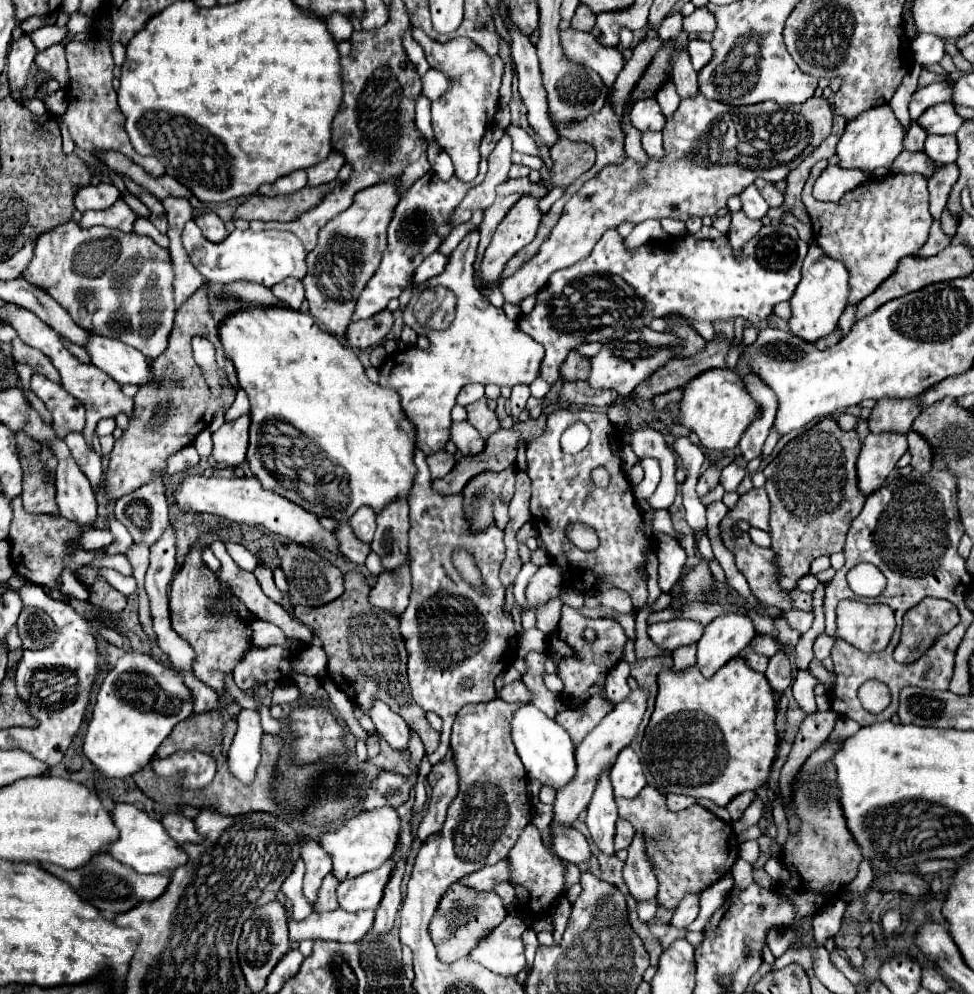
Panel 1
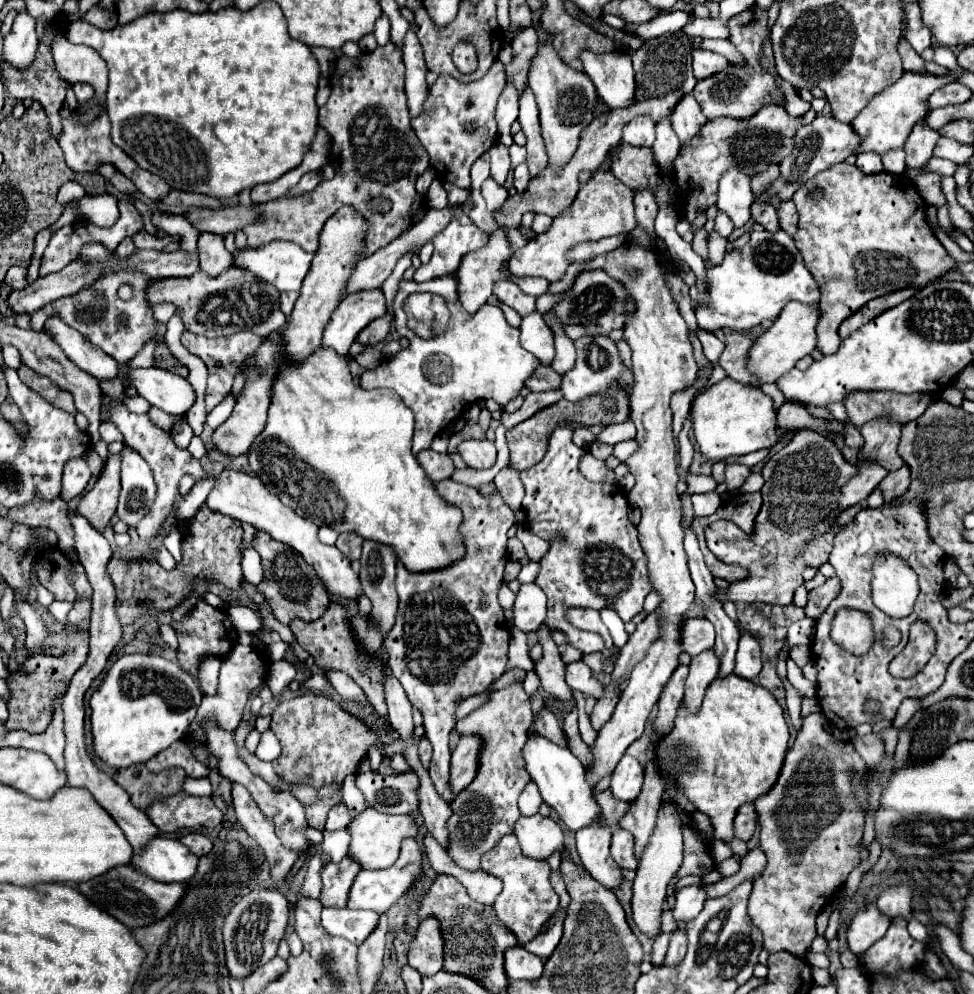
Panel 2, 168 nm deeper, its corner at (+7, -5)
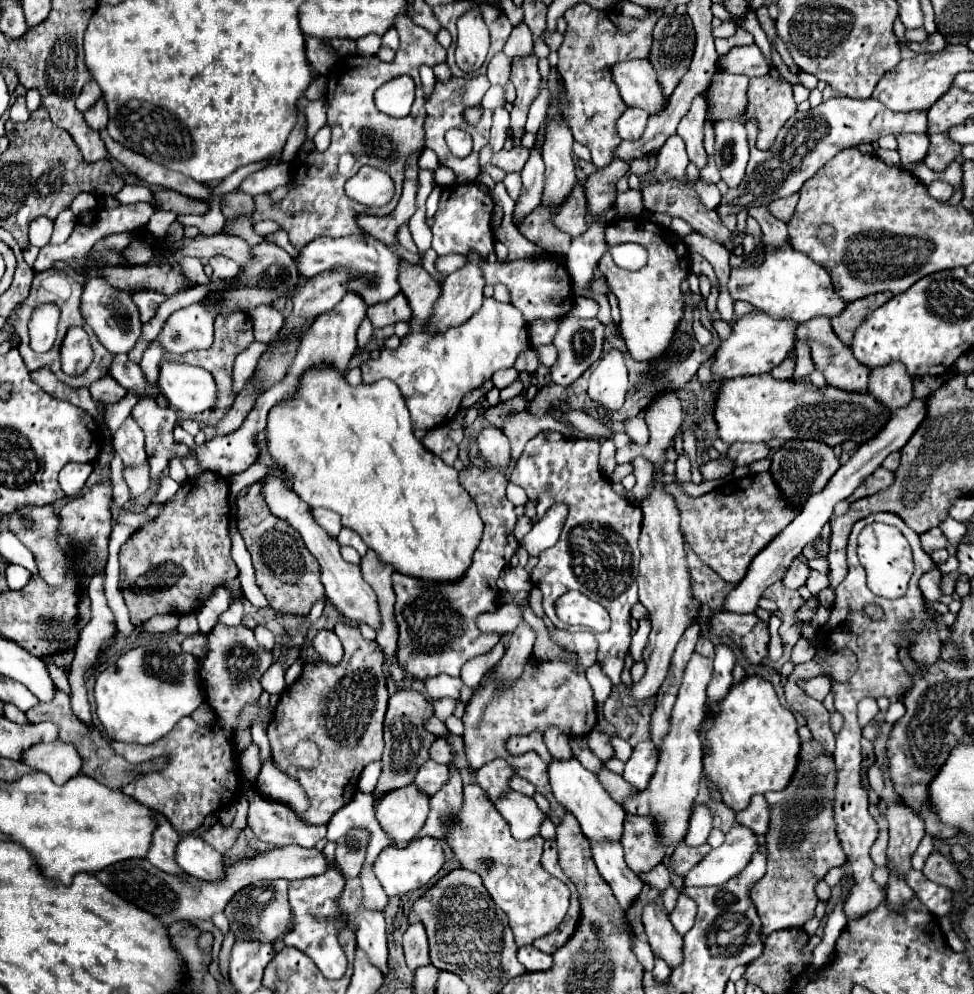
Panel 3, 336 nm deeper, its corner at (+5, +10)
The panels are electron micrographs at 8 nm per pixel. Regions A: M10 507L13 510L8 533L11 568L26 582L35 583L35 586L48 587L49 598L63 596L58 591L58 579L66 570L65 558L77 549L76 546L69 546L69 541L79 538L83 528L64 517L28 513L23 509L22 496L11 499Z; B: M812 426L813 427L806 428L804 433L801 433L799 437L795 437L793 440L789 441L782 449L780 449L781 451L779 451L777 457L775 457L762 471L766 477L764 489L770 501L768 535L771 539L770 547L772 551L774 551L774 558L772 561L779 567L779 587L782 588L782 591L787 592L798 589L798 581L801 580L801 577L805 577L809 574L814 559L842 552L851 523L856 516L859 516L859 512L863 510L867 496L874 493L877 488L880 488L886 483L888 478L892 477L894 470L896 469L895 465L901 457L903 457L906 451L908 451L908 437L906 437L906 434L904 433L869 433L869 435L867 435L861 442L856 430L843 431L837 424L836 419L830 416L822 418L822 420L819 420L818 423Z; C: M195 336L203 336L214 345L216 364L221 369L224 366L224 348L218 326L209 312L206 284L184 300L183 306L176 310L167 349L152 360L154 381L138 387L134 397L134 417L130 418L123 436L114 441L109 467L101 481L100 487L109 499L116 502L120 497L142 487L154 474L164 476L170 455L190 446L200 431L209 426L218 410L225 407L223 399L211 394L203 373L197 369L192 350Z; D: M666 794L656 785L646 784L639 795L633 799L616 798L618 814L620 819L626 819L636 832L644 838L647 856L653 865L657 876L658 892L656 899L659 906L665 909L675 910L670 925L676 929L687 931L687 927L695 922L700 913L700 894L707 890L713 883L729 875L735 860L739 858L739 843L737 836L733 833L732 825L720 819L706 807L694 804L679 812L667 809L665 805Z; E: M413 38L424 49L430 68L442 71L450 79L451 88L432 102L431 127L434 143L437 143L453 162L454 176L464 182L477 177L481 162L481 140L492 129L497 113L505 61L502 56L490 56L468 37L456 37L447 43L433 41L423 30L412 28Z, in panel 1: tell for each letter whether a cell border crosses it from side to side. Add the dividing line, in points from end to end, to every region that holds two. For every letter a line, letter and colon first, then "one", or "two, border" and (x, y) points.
A: one
B: two, border (862, 442), (855, 466), (858, 488), (866, 496)
C: one
D: two, border (699, 894), (689, 893), (673, 909)
E: one

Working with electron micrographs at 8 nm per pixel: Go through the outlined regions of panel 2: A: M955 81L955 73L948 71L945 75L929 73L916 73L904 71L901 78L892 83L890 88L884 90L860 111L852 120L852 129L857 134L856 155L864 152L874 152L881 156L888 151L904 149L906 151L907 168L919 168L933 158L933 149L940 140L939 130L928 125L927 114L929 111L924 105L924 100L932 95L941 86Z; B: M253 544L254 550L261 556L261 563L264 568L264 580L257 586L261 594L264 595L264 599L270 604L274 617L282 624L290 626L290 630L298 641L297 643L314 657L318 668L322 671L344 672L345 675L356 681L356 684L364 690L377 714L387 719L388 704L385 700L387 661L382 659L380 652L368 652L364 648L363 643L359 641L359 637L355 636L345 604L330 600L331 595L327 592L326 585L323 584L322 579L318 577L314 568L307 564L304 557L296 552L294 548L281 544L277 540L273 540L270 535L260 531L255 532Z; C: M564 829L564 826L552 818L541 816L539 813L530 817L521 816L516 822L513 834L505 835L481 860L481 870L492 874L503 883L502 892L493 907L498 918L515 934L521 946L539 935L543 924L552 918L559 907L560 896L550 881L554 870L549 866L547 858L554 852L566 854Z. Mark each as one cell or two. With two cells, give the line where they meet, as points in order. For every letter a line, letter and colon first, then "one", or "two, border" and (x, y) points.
A: two, border (926, 117), (922, 116), (915, 122), (905, 139), (904, 148)
B: two, border (331, 601), (316, 619), (308, 621), (295, 617), (289, 625)
C: two, border (513, 834), (518, 840), (519, 848), (525, 855), (546, 860)

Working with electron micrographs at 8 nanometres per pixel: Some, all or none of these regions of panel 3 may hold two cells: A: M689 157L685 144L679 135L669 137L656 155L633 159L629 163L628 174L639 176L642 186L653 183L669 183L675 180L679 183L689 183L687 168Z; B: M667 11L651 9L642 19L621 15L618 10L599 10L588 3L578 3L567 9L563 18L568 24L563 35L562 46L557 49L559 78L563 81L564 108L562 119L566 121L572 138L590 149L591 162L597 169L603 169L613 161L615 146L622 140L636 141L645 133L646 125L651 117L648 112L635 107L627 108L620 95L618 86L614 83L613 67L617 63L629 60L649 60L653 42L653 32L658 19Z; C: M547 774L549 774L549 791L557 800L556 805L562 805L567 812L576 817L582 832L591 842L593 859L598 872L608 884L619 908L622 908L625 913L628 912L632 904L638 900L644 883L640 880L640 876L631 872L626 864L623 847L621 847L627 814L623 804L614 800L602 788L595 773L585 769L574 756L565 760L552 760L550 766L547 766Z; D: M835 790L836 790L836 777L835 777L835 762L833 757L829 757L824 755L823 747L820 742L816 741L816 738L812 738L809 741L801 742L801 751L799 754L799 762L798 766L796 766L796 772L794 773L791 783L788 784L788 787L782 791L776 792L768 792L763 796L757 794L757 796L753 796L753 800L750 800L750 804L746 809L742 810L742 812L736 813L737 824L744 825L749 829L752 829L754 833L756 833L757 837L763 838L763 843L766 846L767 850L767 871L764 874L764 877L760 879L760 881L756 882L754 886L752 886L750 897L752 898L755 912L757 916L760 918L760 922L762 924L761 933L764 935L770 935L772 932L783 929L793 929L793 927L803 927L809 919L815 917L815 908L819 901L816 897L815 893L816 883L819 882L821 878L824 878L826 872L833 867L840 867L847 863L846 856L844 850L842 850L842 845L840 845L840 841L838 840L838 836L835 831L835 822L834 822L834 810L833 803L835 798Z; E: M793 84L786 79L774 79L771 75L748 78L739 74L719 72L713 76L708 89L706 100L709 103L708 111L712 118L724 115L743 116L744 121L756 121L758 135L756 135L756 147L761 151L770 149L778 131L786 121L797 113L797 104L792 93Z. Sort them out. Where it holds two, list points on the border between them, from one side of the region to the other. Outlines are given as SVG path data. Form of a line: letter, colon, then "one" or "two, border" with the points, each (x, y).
A: two, border (656, 155), (652, 168), (639, 176)
B: two, border (627, 108), (614, 122), (614, 130), (623, 139)
C: two, border (591, 842), (603, 843), (610, 841), (620, 844)
D: two, border (763, 795), (768, 803), (770, 815), (768, 830), (763, 837)
E: two, border (750, 78), (745, 93), (746, 103), (743, 116)

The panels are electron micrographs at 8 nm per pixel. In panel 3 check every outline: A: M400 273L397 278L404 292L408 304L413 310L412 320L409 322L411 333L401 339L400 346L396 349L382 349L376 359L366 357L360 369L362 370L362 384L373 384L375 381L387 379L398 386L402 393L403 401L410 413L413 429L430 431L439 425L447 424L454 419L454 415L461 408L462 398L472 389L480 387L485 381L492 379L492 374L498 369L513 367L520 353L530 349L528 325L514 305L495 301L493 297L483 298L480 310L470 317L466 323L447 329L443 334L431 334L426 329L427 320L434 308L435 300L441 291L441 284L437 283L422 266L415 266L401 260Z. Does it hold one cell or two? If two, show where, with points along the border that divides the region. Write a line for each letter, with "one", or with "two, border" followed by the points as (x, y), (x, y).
A: one

